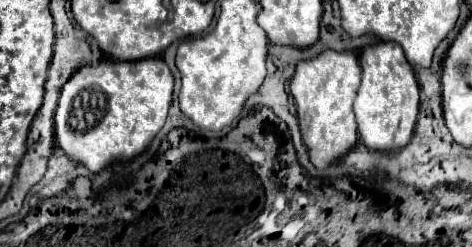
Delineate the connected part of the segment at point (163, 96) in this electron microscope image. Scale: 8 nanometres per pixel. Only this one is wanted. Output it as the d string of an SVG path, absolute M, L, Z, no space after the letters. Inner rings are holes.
M163 58L83 66L67 80L59 96L55 112L57 146L91 172L101 172L115 160L133 160L163 128L171 96L173 74Z

